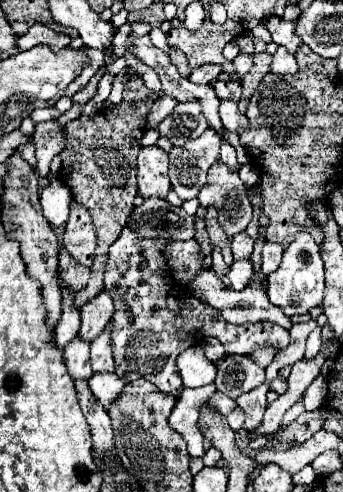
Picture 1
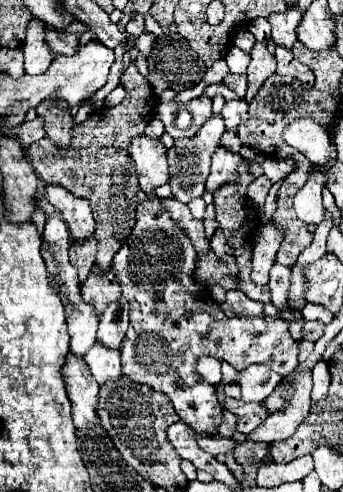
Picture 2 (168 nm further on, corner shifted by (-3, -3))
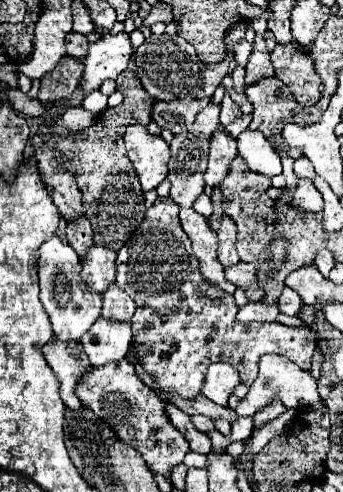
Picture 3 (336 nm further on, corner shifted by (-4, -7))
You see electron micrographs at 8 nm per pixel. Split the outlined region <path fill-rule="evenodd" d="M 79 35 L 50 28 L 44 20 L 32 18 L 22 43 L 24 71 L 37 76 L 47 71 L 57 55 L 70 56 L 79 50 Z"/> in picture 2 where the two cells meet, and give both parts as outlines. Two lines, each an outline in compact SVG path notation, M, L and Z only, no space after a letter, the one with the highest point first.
M32 18L26 29L26 38L22 43L24 53L24 71L26 75L37 76L47 71L55 56L47 46L46 31L49 26L44 20Z
M49 27L45 39L54 55L70 56L79 50L79 37L75 33L64 33Z

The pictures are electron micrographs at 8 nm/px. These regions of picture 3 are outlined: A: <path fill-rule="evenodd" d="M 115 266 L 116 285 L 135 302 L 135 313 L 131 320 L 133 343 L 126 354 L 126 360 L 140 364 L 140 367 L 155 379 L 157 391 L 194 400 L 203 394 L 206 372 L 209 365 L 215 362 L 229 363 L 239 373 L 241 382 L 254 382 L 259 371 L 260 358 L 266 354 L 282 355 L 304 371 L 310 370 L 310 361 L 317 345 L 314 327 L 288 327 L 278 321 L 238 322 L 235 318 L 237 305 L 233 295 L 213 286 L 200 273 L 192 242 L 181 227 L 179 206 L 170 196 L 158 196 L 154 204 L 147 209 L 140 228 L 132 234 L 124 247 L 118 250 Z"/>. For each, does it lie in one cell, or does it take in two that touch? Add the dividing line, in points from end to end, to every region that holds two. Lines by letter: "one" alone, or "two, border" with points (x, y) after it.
A: one

